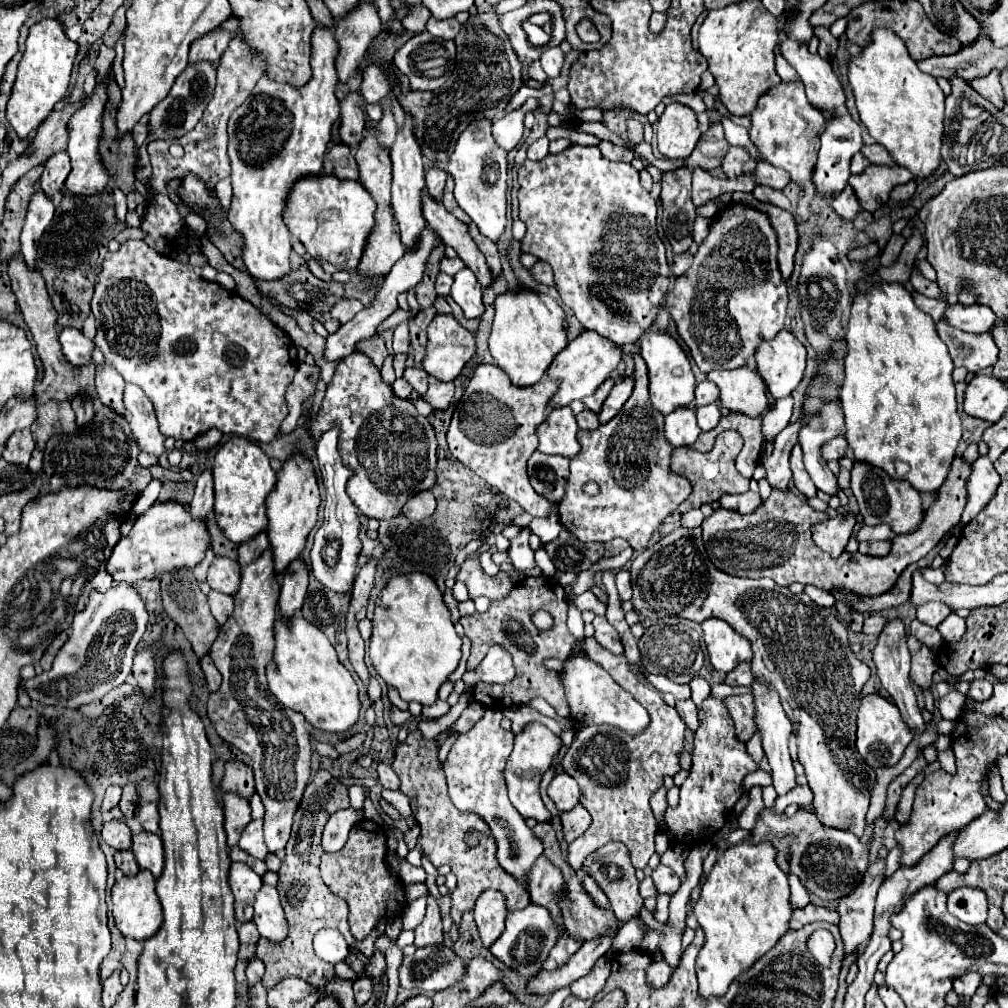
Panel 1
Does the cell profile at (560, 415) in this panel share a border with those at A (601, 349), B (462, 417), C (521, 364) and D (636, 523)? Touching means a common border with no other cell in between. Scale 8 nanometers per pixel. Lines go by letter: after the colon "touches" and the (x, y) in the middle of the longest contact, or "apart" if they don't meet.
A: touches (559, 406)
B: touches (537, 427)
C: apart
D: touches (578, 443)

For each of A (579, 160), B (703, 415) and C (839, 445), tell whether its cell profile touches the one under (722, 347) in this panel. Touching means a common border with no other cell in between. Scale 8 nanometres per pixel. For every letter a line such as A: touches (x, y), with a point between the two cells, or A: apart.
A: touches (667, 292)
B: apart
C: apart

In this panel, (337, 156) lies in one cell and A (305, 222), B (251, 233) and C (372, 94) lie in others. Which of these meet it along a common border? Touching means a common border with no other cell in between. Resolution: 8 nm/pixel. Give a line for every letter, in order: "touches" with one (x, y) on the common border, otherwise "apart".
A: touches (338, 177)
B: touches (322, 162)
C: apart

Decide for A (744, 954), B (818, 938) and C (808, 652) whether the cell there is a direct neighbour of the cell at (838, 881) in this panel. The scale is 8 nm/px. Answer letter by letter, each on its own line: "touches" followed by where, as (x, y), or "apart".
A: touches (775, 855)
B: apart
C: touches (834, 827)

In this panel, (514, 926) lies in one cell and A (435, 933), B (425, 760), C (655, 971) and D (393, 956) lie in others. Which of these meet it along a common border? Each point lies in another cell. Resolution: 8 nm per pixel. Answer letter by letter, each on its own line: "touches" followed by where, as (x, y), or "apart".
A: apart
B: touches (519, 909)
C: apart
D: apart

